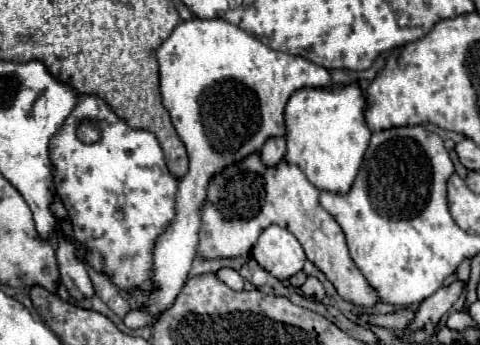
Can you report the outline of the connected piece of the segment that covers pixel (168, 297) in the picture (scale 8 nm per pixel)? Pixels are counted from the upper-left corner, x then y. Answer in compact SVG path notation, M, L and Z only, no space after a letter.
M195 17L181 21L157 49L157 61L163 105L187 147L189 171L179 183L175 223L165 229L153 249L153 283L157 291L149 293L147 313L131 311L125 315L123 323L129 329L149 325L151 315L171 307L183 289L195 259L197 231L201 227L199 207L205 199L209 179L227 165L259 151L265 139L287 133L283 111L291 93L301 87L331 87L331 77L325 67L305 57L273 51L241 27L223 19Z

